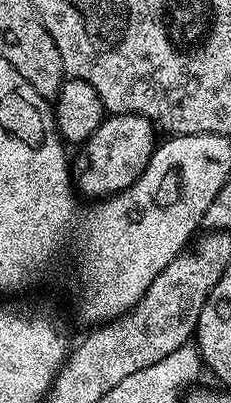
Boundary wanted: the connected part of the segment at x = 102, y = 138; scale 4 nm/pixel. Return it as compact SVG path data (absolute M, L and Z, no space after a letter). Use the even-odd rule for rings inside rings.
M109 115L102 119L99 129L91 133L91 137L80 144L81 151L71 163L71 179L75 184L76 190L82 196L97 195L93 197L108 197L117 191L131 186L136 179L143 173L143 169L149 164L149 158L153 156L153 148L158 146L158 132L150 119L145 119L142 115Z

